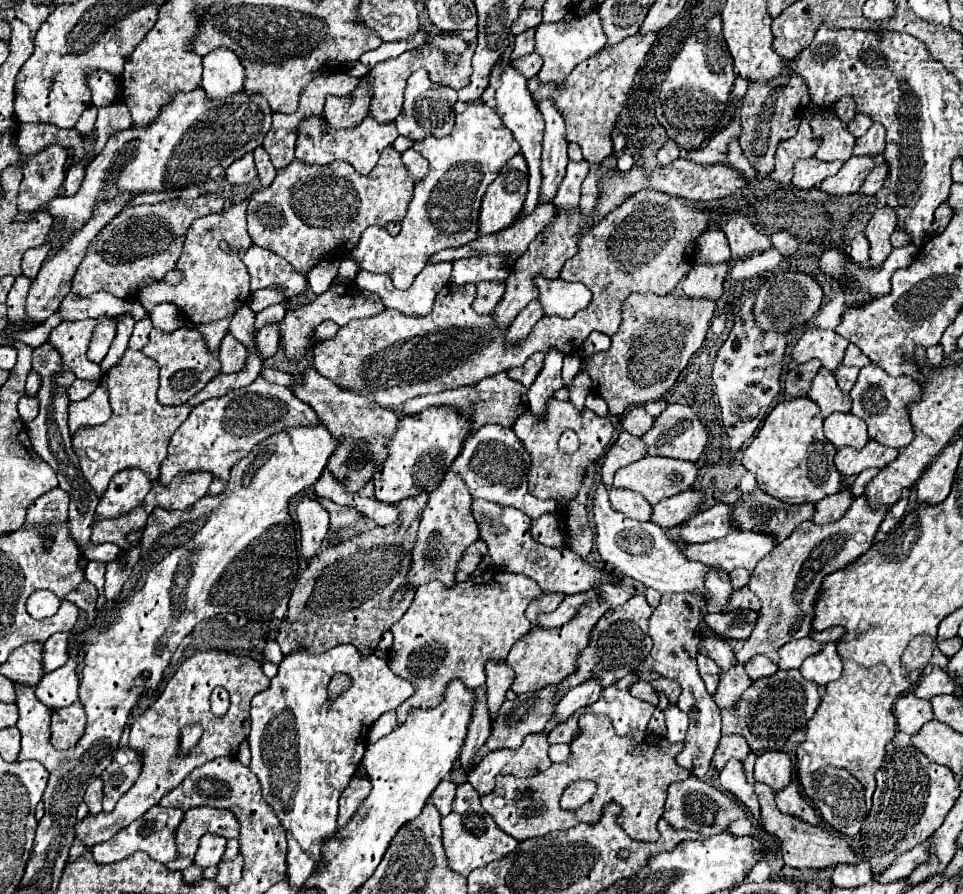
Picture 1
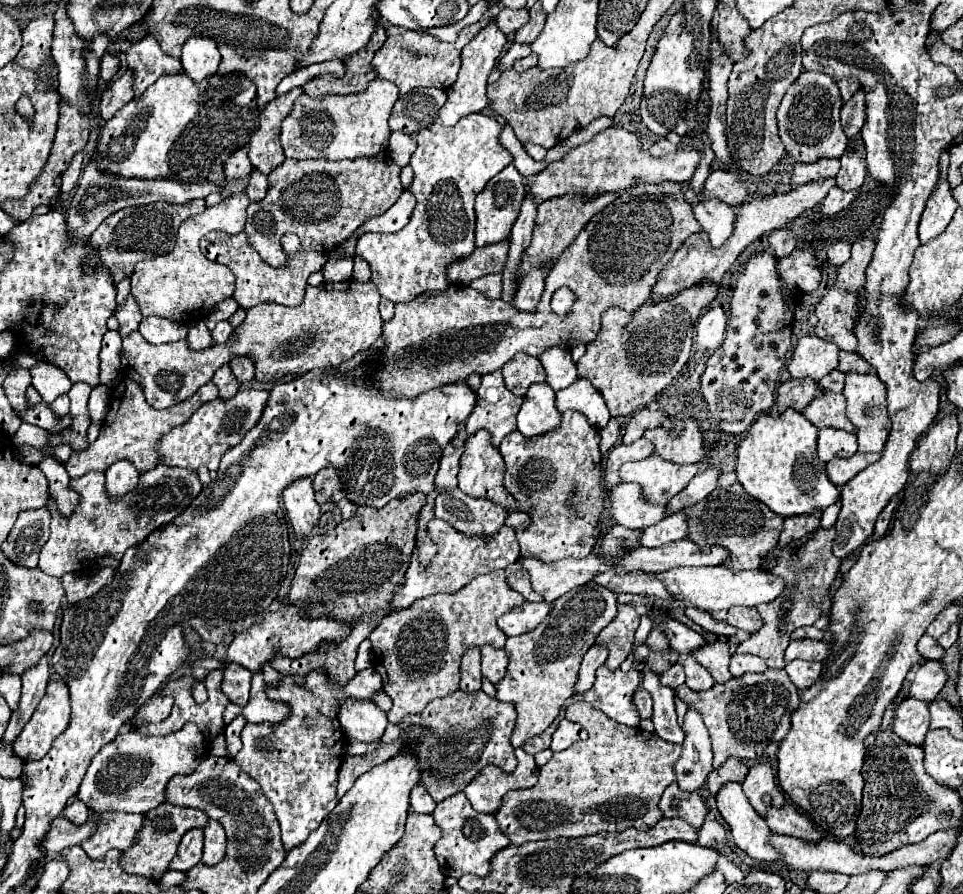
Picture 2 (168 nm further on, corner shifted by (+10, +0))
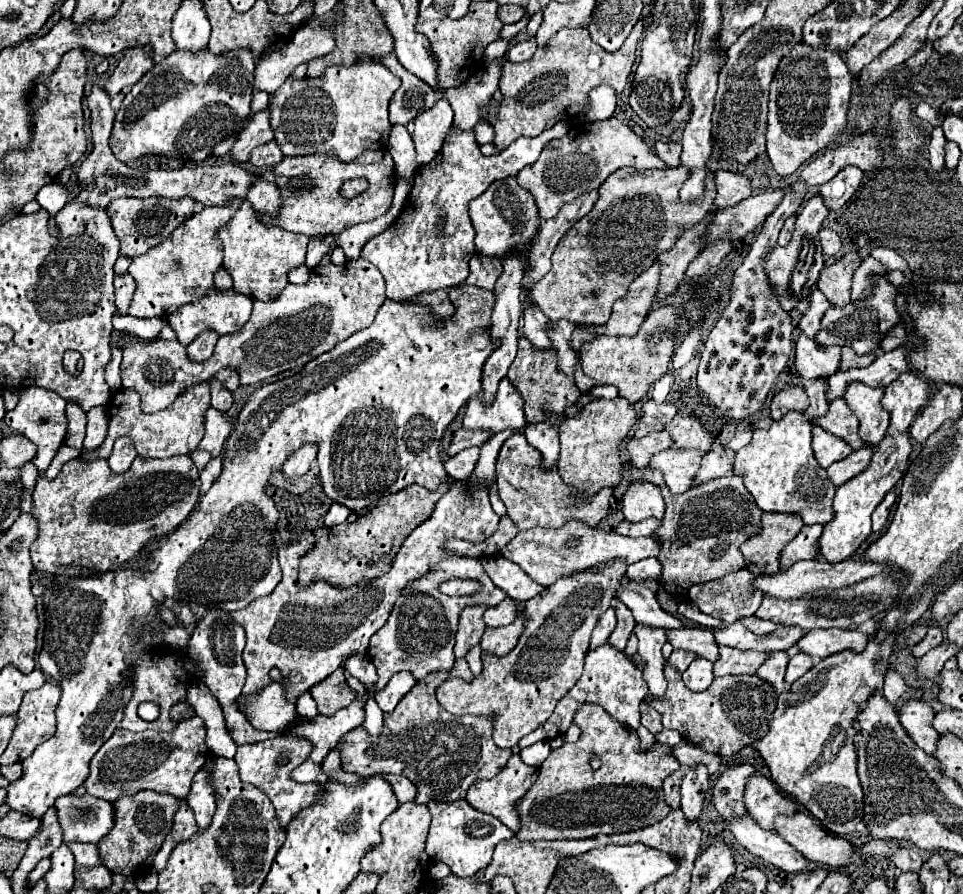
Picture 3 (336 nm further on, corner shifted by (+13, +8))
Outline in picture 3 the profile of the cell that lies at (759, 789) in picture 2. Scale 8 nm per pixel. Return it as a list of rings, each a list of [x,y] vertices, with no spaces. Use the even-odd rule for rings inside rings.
[[[754,772],[754,776],[750,778],[744,802],[752,820],[764,830],[774,830],[774,820],[778,814],[792,816],[800,810],[794,798],[778,792],[774,782],[758,772]]]

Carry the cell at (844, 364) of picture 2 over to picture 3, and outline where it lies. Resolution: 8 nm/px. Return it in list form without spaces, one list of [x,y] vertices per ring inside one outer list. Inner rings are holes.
[[[842,348],[842,362],[840,362],[840,368],[842,368],[842,370],[864,368],[864,366],[870,366],[874,360],[876,360],[876,352],[868,352],[868,354],[864,354],[864,356],[858,356],[854,350]]]

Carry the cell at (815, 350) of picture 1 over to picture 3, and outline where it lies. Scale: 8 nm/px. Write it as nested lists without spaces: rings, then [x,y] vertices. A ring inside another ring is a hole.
[[[800,336],[796,342],[796,368],[804,380],[828,378],[840,370],[840,348],[818,348],[808,336]]]

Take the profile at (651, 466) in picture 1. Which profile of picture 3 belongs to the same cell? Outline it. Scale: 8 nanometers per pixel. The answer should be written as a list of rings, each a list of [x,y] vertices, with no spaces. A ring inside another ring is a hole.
[[[670,448],[666,452],[658,452],[650,468],[658,468],[664,474],[666,486],[672,494],[682,494],[694,486],[700,462],[702,462],[700,450]]]

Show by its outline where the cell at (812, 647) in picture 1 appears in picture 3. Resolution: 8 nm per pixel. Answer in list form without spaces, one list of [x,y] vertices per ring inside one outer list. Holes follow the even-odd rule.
[[[828,628],[828,630],[810,630],[806,636],[798,640],[798,650],[806,652],[808,656],[822,660],[842,650],[862,652],[868,644],[868,636],[858,630],[840,630],[840,628]]]

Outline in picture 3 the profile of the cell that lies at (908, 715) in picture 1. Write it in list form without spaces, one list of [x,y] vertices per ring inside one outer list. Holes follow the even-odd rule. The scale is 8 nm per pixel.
[[[908,700],[900,710],[900,722],[910,738],[930,756],[936,754],[938,732],[932,726],[934,710],[922,700]]]

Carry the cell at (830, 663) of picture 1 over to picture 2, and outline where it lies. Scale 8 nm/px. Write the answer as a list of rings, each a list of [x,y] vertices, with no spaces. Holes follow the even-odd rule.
[[[793,660],[793,662],[787,662],[785,666],[789,678],[799,690],[813,686],[821,678],[821,668],[823,668],[823,662],[807,662],[807,660]]]

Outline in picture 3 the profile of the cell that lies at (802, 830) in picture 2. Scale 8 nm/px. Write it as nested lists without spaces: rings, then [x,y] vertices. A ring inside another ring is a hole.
[[[796,812],[794,816],[778,816],[776,820],[776,832],[788,842],[792,844],[804,858],[812,860],[812,862],[818,862],[818,864],[824,864],[828,868],[844,868],[848,864],[852,864],[852,854],[854,854],[854,848],[852,844],[846,840],[846,838],[838,838],[830,832],[826,832],[826,828],[820,826],[820,822],[812,820],[808,814],[804,812]]]

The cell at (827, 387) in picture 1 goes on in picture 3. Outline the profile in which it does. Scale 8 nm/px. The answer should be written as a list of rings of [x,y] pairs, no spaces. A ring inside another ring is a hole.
[[[834,400],[834,404],[830,404],[830,410],[824,416],[824,420],[816,420],[816,424],[822,426],[826,432],[848,442],[854,450],[866,448],[866,442],[858,434],[858,418],[850,412],[850,408],[846,406],[844,400]]]

